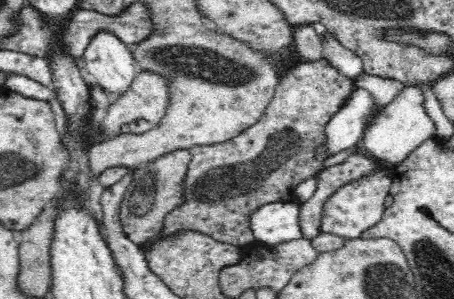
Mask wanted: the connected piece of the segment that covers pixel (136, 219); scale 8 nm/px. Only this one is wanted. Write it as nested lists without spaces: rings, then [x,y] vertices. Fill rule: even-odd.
[[[188,148],[174,150],[148,164],[131,170],[133,184],[129,186],[120,208],[120,225],[124,235],[139,247],[158,238],[165,224],[164,218],[170,210],[186,203],[186,178],[191,154]]]

